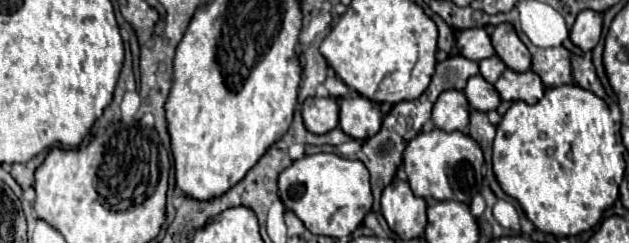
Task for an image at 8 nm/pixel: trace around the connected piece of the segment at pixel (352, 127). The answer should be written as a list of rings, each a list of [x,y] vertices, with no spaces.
[[[352,93],[340,99],[340,127],[354,139],[368,139],[380,131],[382,111],[380,103],[366,99],[364,95]]]

